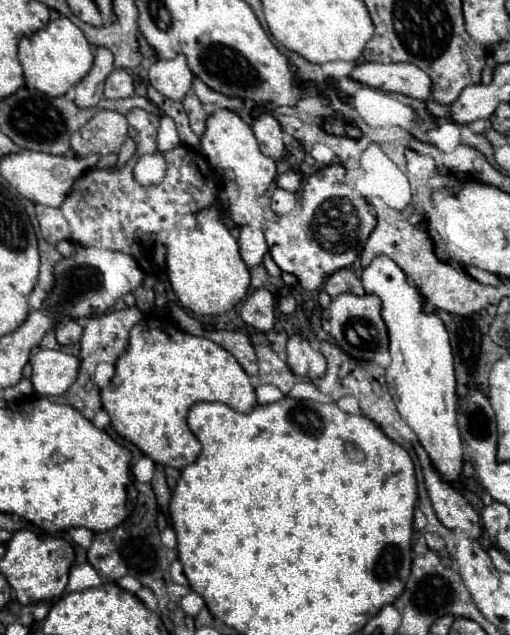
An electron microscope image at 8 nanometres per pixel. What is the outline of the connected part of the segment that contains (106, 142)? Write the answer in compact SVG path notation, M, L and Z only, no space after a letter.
M101 109L97 111L85 127L71 135L71 149L79 157L87 157L89 153L119 153L121 143L127 137L127 119L117 111Z

